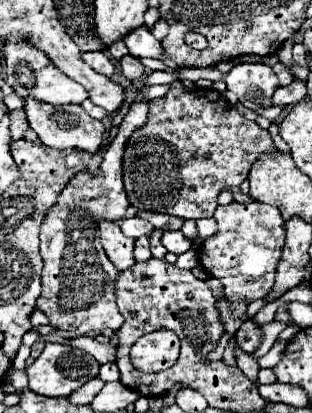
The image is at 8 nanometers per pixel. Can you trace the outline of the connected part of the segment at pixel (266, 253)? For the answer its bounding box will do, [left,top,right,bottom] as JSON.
[199,201,285,303]

